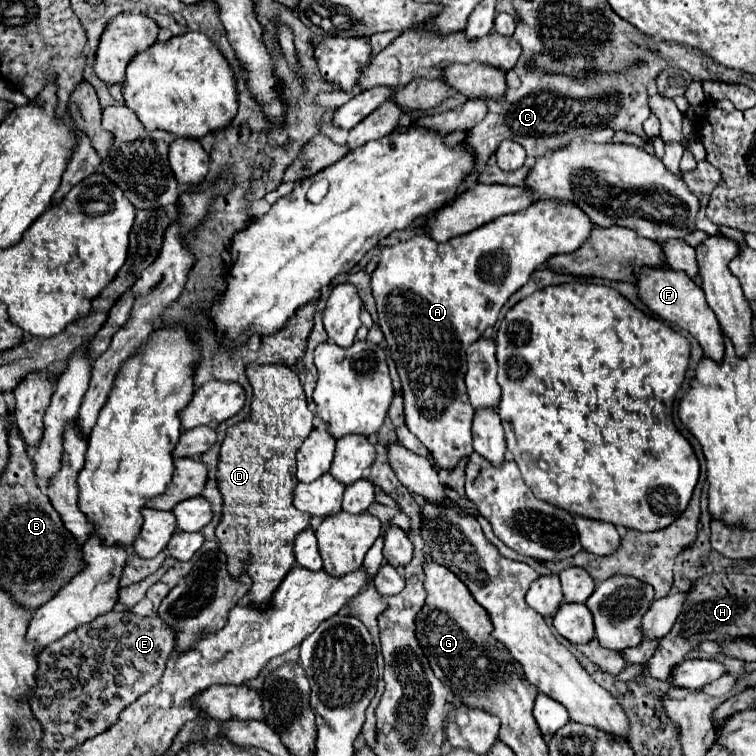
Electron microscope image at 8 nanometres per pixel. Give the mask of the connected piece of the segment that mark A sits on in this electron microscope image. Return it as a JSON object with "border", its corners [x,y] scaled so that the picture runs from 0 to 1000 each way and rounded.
{"border":[[[713,265],[687,283],[655,288],[626,307],[594,315],[591,320],[578,323],[567,310],[554,310],[538,320],[528,320],[504,331],[504,344],[491,362],[491,381],[499,397],[501,431],[509,442],[517,474],[525,481],[533,508],[536,561],[541,571],[567,593],[573,608],[583,619],[597,622],[610,606],[618,606],[626,598],[623,556],[628,542],[618,526],[615,513],[618,460],[642,439],[644,431],[657,426],[660,410],[673,397],[673,392],[694,378],[716,349],[721,349],[729,339],[763,331],[779,310],[782,291],[769,275],[755,267]]]}

